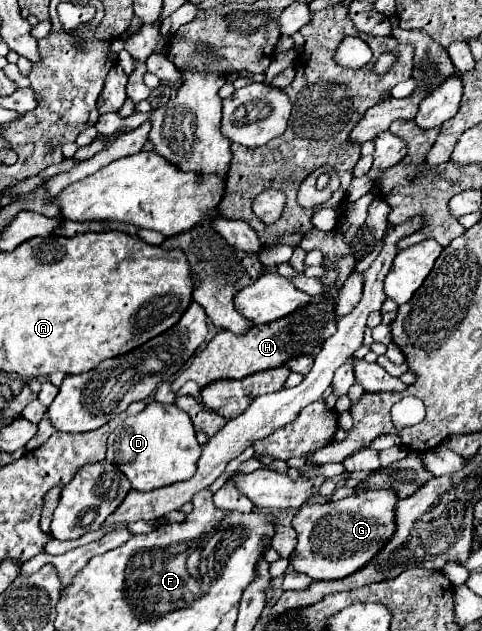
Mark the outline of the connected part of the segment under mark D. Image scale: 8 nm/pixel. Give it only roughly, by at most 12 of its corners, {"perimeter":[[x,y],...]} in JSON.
{"perimeter":[[149,402],[107,442],[107,462],[149,492],[191,478],[189,414]]}

